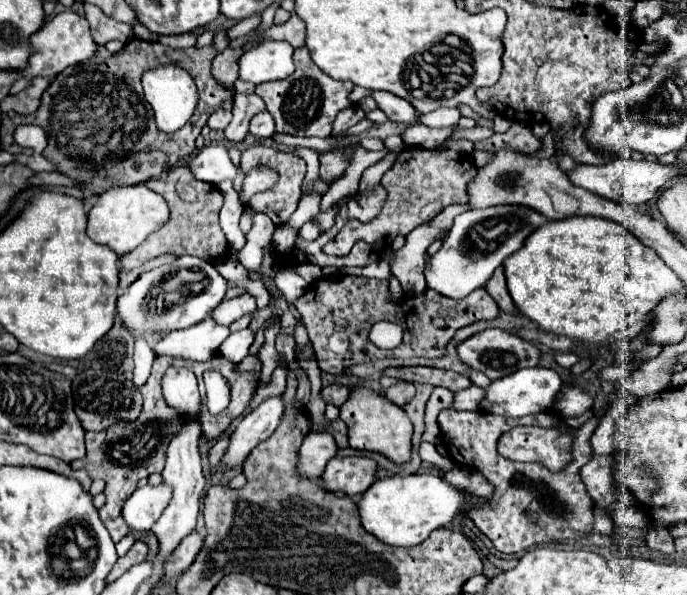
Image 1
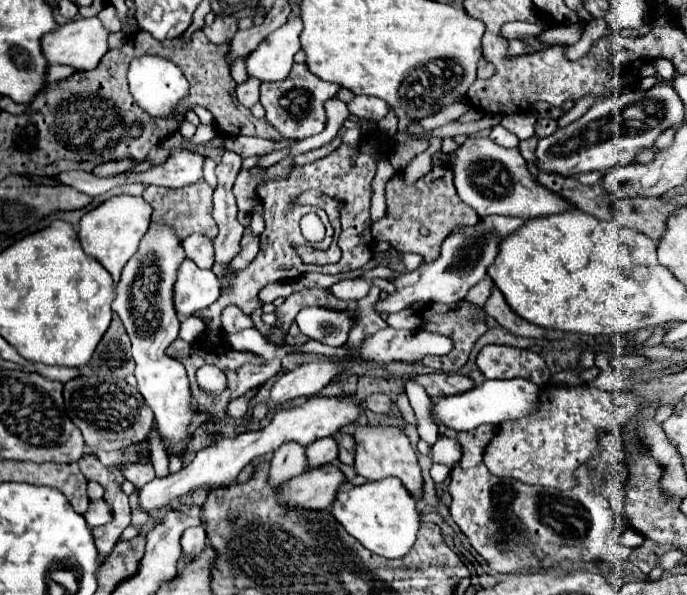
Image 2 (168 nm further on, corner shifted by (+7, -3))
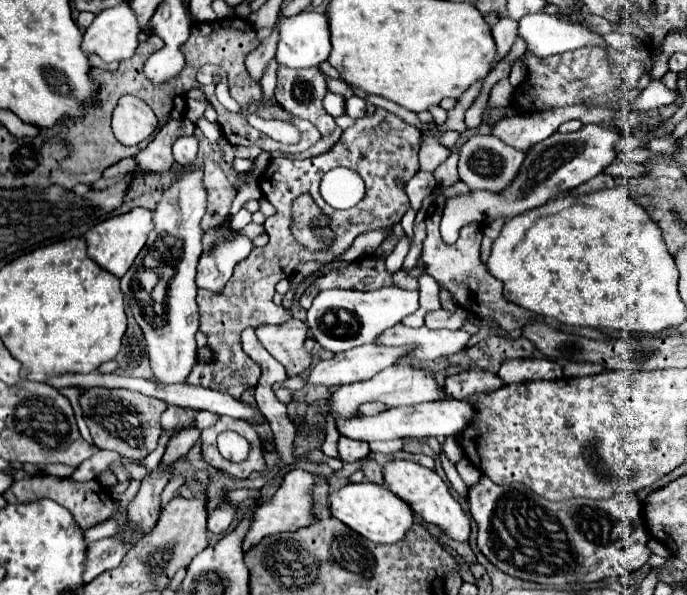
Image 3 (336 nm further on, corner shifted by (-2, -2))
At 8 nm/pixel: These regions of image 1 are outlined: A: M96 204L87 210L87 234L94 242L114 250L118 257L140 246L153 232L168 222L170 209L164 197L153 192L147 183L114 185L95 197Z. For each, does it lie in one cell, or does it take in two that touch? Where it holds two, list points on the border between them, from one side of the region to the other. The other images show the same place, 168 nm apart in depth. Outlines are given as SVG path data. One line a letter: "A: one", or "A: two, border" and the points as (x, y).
A: one

